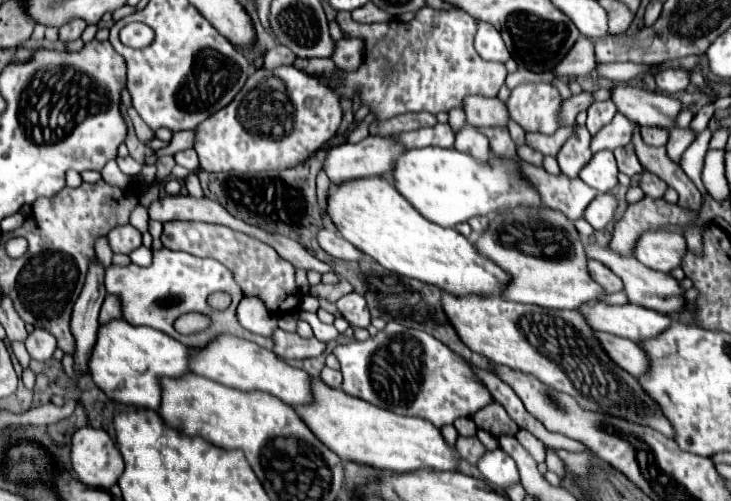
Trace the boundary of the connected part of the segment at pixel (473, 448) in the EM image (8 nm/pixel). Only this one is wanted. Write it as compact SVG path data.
M459 437L457 439L457 453L469 465L477 465L479 459L485 455L485 447L477 437Z

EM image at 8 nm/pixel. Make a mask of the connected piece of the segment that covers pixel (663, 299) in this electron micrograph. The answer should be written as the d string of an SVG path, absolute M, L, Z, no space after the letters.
M583 243L585 245L585 253L587 257L591 259L597 259L601 263L605 263L615 275L621 277L621 281L625 283L625 293L629 297L631 303L635 305L641 305L641 307L647 307L647 309L653 309L653 311L659 311L663 315L671 315L671 313L681 313L685 309L685 289L681 287L681 283L673 277L673 275L665 275L665 273L659 273L659 271L653 271L653 269L647 269L643 267L643 263L639 263L637 259L627 259L619 253L613 253L607 245L591 245L591 243Z

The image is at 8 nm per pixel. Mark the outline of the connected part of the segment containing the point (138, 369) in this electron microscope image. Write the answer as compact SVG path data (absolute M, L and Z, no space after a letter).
M113 319L111 323L99 327L95 349L91 351L89 375L109 399L133 407L157 409L161 403L159 379L189 373L187 363L189 349L183 343L155 331L153 327L137 327L123 319Z

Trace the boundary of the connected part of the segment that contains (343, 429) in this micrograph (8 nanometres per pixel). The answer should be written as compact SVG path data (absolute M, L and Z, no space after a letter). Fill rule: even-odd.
M311 377L311 389L315 391L315 403L311 403L311 407L295 407L295 409L299 411L299 415L303 415L303 419L307 419L307 427L311 427L311 431L315 431L315 435L319 435L319 441L325 443L327 447L331 447L331 451L335 451L343 459L343 463L363 463L367 467L391 469L397 473L407 473L407 471L415 471L421 467L431 467L431 469L439 469L439 471L457 469L455 447L447 445L441 431L435 425L427 423L425 419L395 415L387 409L375 407L373 403L361 401L359 397L347 395L341 389L333 389L333 387L325 385L319 377Z

